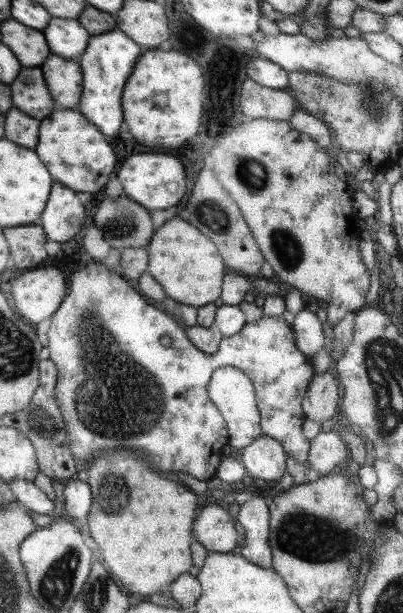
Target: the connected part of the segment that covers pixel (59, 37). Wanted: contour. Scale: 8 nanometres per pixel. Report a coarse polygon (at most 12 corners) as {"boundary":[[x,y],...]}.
{"boundary":[[50,18],[52,54],[77,61],[90,34],[76,19]]}

